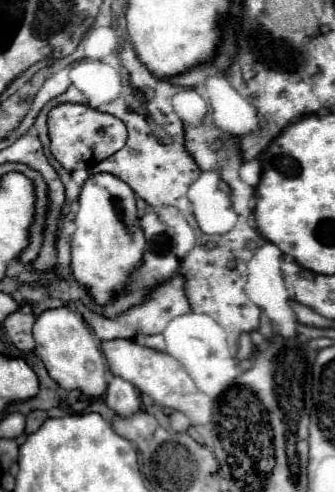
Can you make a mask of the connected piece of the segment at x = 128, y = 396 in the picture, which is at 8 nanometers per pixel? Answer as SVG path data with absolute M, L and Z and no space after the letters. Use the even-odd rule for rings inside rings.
M112 377L106 389L106 399L108 407L112 407L118 415L132 415L140 411L140 397L134 385L124 381L122 377ZM136 393L136 395L134 395Z

